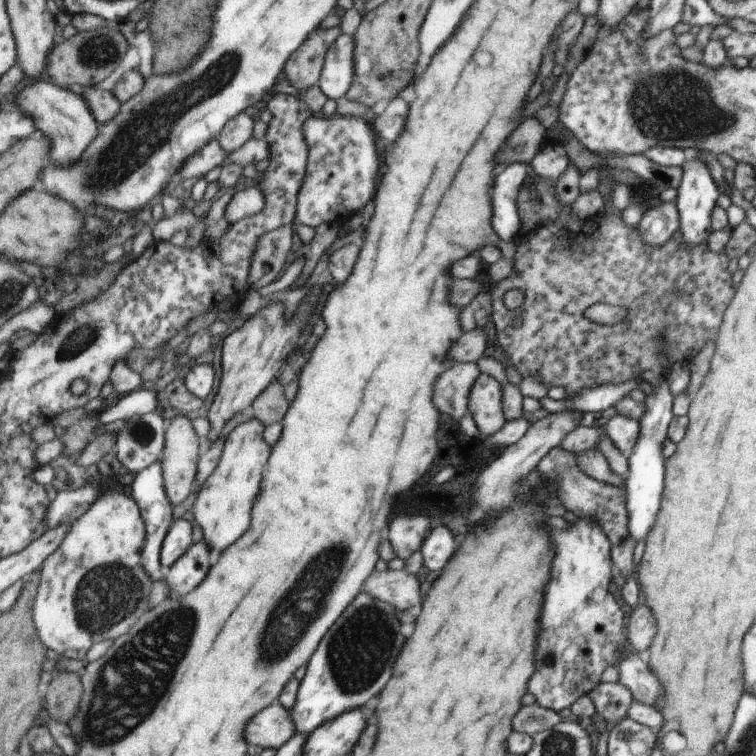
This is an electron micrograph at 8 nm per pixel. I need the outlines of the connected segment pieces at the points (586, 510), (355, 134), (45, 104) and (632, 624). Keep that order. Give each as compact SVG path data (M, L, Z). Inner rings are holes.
M554 448L546 454L546 458L540 460L538 464L538 472L544 480L552 480L554 478L554 470L556 470L556 488L560 494L560 500L566 508L570 508L576 516L580 518L594 518L598 522L598 526L608 534L608 538L612 542L612 558L615 560L616 571L622 574L624 580L628 580L628 576L636 576L634 572L634 558L636 542L630 538L628 532L628 512L626 512L626 490L624 488L616 488L604 482L598 482L586 474L582 474L576 468L574 462L574 454L566 452L564 448Z
M312 114L304 120L303 133L308 148L306 174L298 192L297 214L293 224L316 229L321 224L344 222L358 208L366 206L376 190L380 158L374 130L364 118Z
M47 77L37 81L26 88L17 98L20 108L30 114L36 122L36 126L48 134L52 134L52 140L56 142L54 160L58 166L70 166L82 160L82 154L96 142L100 136L100 124L93 114L90 104L78 89L71 90Z
M640 604L630 611L628 622L628 647L636 653L642 653L650 647L656 634L656 618L646 604Z

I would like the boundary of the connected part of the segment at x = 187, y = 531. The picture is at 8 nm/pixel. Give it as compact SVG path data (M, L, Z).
M190 516L179 519L170 530L162 550L162 565L174 567L194 545L195 522Z

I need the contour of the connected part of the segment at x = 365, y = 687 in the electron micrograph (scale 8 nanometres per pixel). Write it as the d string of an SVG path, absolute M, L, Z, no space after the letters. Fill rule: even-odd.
M368 592L352 602L352 610L348 610L348 614L336 622L332 634L324 638L320 654L312 658L312 666L308 666L300 684L296 706L290 710L296 734L300 732L307 737L342 714L366 706L366 702L386 686L392 676L392 664L406 640L396 614L398 612L392 604L380 602Z

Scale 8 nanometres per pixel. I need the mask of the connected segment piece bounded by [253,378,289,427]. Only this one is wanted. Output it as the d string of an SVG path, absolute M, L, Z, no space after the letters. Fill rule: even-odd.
M278 378L276 382L272 382L272 387L266 388L262 392L262 396L258 398L258 403L254 404L254 418L258 422L262 422L264 426L280 422L287 412L289 407L285 395L278 394L280 390Z

